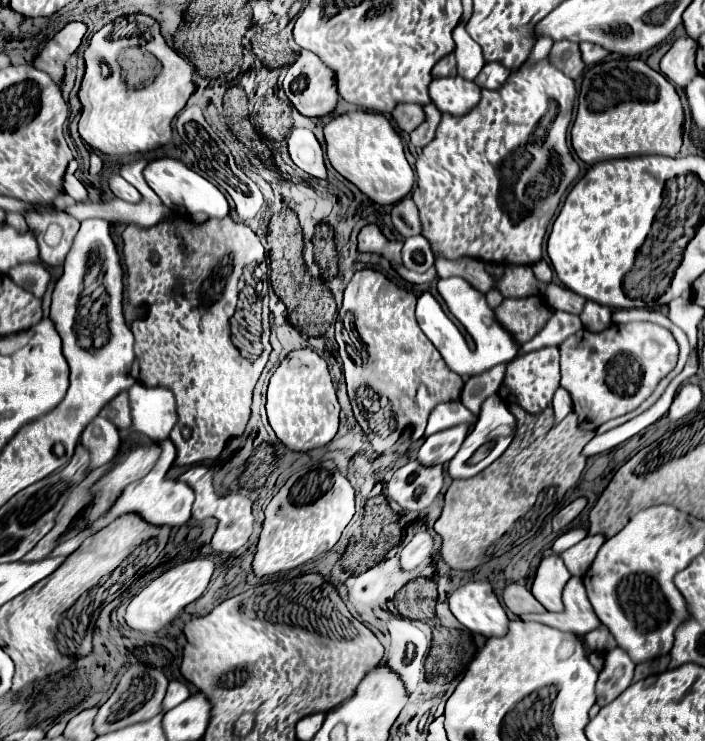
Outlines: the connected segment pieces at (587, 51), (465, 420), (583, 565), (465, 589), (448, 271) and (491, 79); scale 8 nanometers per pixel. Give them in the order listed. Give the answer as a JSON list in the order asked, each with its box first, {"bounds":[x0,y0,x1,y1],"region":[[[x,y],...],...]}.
[{"bounds":[580,43,608,67],"region":[[[580,43],[580,51],[582,51],[582,57],[588,67],[600,63],[608,55],[608,51],[604,51],[604,47],[598,47],[594,43]]]},{"bounds":[426,400,476,437],"region":[[[460,400],[440,403],[428,419],[426,437],[432,435],[432,433],[450,429],[454,425],[470,425],[472,427],[474,423],[476,423],[476,415],[470,413],[466,407],[461,407]]]},{"bounds":[562,535,606,575],"region":[[[588,535],[580,543],[566,549],[562,553],[562,559],[564,559],[568,571],[572,575],[585,575],[604,541],[606,541],[604,535]]]},{"bounds":[448,583,510,637],"region":[[[466,583],[450,595],[448,603],[454,617],[472,633],[486,637],[502,637],[508,633],[510,619],[490,583]]]},{"bounds":[436,257,494,293],"region":[[[464,257],[462,263],[452,263],[452,261],[446,261],[446,259],[438,259],[436,269],[438,269],[440,277],[462,277],[482,293],[486,293],[494,285],[494,279],[482,269],[480,259]]]},{"bounds":[474,63,510,89],"region":[[[486,63],[482,67],[482,71],[478,73],[478,77],[474,79],[474,83],[478,87],[484,87],[484,89],[498,89],[498,87],[502,87],[506,83],[508,75],[510,75],[510,71],[504,65],[500,65],[500,63]]]}]

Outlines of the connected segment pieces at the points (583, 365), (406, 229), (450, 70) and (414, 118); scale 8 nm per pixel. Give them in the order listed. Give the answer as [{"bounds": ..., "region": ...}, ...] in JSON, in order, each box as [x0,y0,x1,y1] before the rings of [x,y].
[{"bounds":[558,321,678,431],"region":[[[646,321],[610,325],[606,331],[600,331],[600,333],[582,329],[580,333],[560,343],[558,349],[560,349],[560,375],[562,375],[560,387],[570,391],[574,413],[578,415],[578,423],[582,429],[588,429],[588,431],[596,431],[608,419],[634,411],[644,399],[652,395],[658,381],[666,377],[676,367],[676,361],[678,361],[678,343],[672,337],[672,333],[660,325],[646,323]]]},{"bounds":[392,197,420,237],"region":[[[404,197],[400,203],[394,205],[394,209],[392,209],[392,223],[400,231],[400,235],[404,235],[404,237],[420,233],[418,211],[416,211],[416,205],[412,203],[410,197]]]},{"bounds":[432,53,458,77],"region":[[[452,53],[440,59],[432,69],[432,77],[454,77],[454,75],[458,73],[456,73],[456,59]]]},{"bounds":[392,103,424,133],"region":[[[400,103],[392,111],[392,117],[394,117],[394,121],[398,123],[398,127],[402,131],[410,133],[410,131],[414,131],[424,121],[424,111],[418,104]]]}]

